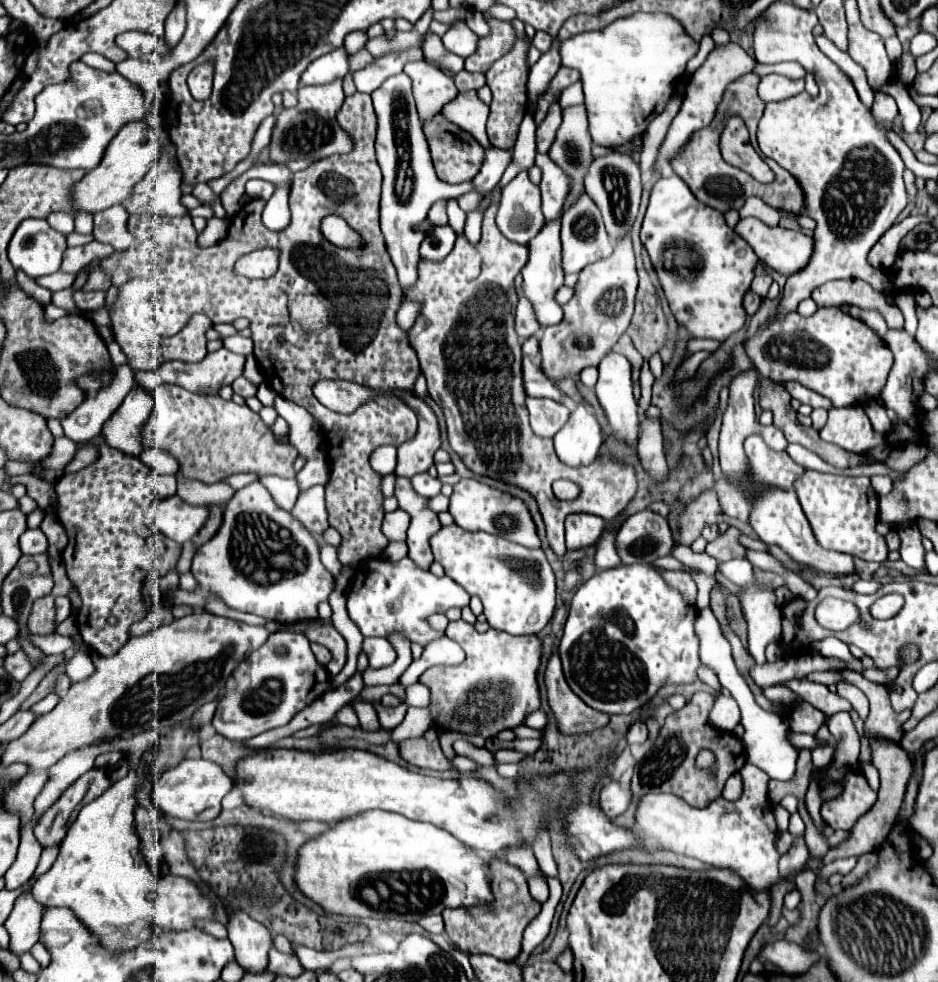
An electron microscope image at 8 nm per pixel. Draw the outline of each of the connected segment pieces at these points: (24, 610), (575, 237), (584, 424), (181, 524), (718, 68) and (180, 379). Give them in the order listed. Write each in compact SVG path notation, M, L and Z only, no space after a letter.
M33 554L21 556L15 568L7 574L3 582L1 606L5 616L13 616L21 624L21 636L27 636L25 618L31 612L33 600L37 596L47 596L53 588L53 576L49 566L49 556Z
M581 196L569 212L565 212L561 220L561 242L563 242L563 272L565 274L579 274L587 264L593 264L613 252L613 242L609 240L609 234L605 232L603 218L599 208L589 200L589 196Z
M577 404L569 422L555 434L557 456L567 466L585 466L597 458L603 432L587 404Z
M177 494L159 498L149 508L155 528L179 544L191 540L199 532L201 524L207 520L207 514L209 512L205 506L189 506Z
M727 42L723 46L715 46L713 52L707 56L707 60L697 68L697 72L691 76L691 82L687 86L687 92L685 92L685 98L683 98L683 104L681 104L681 110L679 114L675 116L663 144L661 144L661 152L665 158L673 158L679 148L685 146L685 142L689 140L689 136L699 130L699 128L705 128L709 126L709 122L713 120L715 116L715 110L717 110L717 104L721 102L721 96L723 96L723 90L725 86L731 82L731 80L737 80L737 76L743 76L747 72L751 72L755 66L755 60L739 46L739 44L733 44L733 42Z
M221 348L217 352L209 352L201 362L165 362L155 372L163 382L177 384L189 392L197 394L217 394L223 386L231 384L235 378L243 374L245 356L229 352Z

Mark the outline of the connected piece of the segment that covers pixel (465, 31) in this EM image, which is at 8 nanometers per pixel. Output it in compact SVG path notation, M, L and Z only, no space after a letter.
M455 22L453 28L441 38L443 40L443 46L445 50L449 50L451 54L457 54L457 56L471 56L475 50L477 50L477 40L479 36L473 34L465 22Z

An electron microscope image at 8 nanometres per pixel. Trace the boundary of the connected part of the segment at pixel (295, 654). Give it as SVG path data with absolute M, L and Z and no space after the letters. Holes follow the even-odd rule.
M275 632L261 648L251 652L233 670L211 724L221 736L229 740L251 740L265 730L285 726L297 712L329 690L333 690L331 676L327 668L315 660L309 648L309 640L295 632ZM277 646L285 646L287 656L277 656Z

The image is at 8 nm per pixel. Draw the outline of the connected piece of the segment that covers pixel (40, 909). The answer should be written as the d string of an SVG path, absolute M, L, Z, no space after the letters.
M31 890L19 894L19 898L15 900L15 908L5 922L5 928L11 936L13 954L19 956L31 950L31 946L39 942L43 912L45 912L45 906L33 898Z

